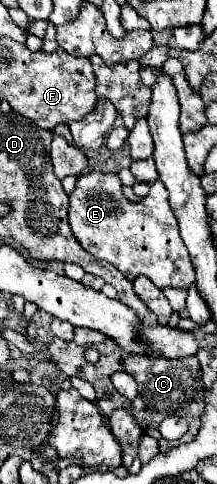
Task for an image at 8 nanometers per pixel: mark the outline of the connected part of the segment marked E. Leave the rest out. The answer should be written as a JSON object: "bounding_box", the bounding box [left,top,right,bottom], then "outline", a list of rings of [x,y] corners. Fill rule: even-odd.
{"bounding_box":[69,173,195,289],"outline":[[[85,173],[79,177],[77,189],[69,195],[69,223],[85,251],[115,265],[129,281],[137,275],[145,275],[159,289],[189,289],[191,283],[195,283],[195,269],[179,235],[177,217],[171,211],[167,189],[161,181],[151,183],[149,195],[143,201],[133,203],[121,193],[121,181],[115,173]]]}

